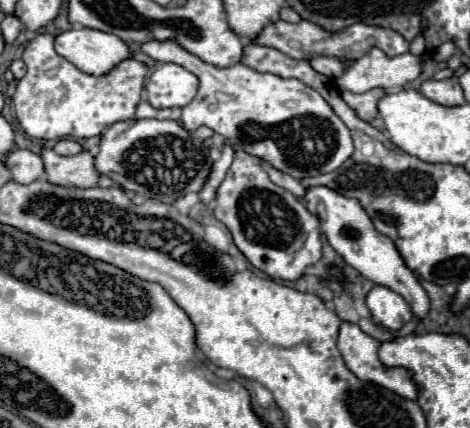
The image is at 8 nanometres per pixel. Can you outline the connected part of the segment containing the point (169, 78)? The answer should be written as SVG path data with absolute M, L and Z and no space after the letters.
M176 63L158 65L146 83L148 103L156 109L186 107L198 93L198 77Z

